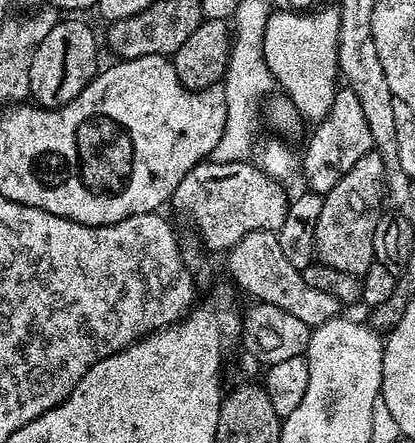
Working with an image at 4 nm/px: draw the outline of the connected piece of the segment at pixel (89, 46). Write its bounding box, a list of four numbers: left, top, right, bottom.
[28,16,100,110]

